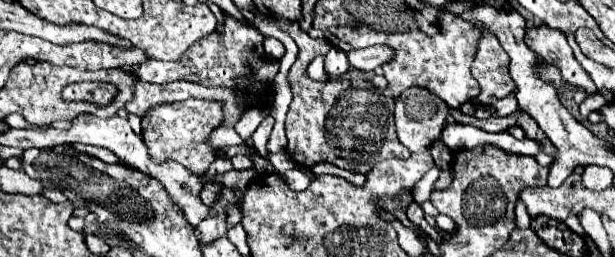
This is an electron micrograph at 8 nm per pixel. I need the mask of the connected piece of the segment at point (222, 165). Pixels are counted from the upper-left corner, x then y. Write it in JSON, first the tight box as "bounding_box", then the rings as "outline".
{"bounding_box":[204,158,233,176],"outline":[[[217,158],[209,167],[208,171],[204,173],[204,176],[216,176],[218,174],[224,174],[233,169],[230,159]]]}

